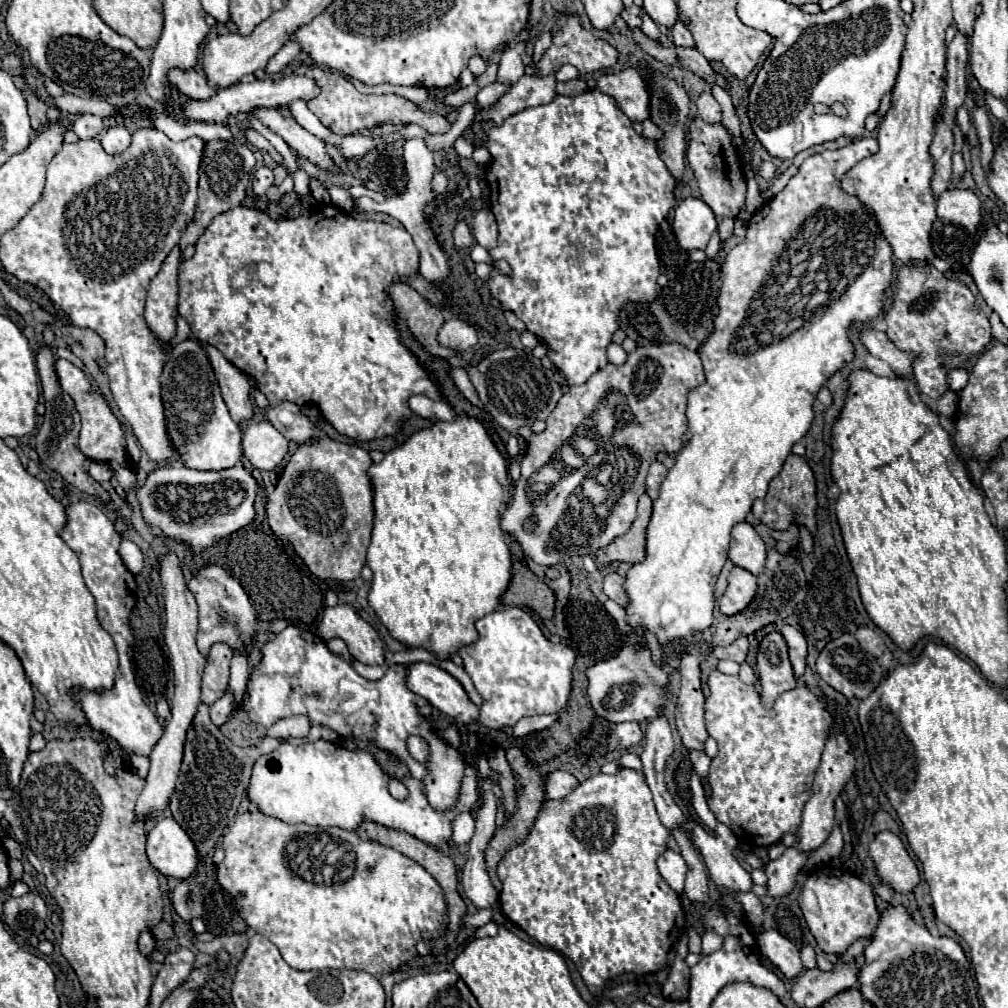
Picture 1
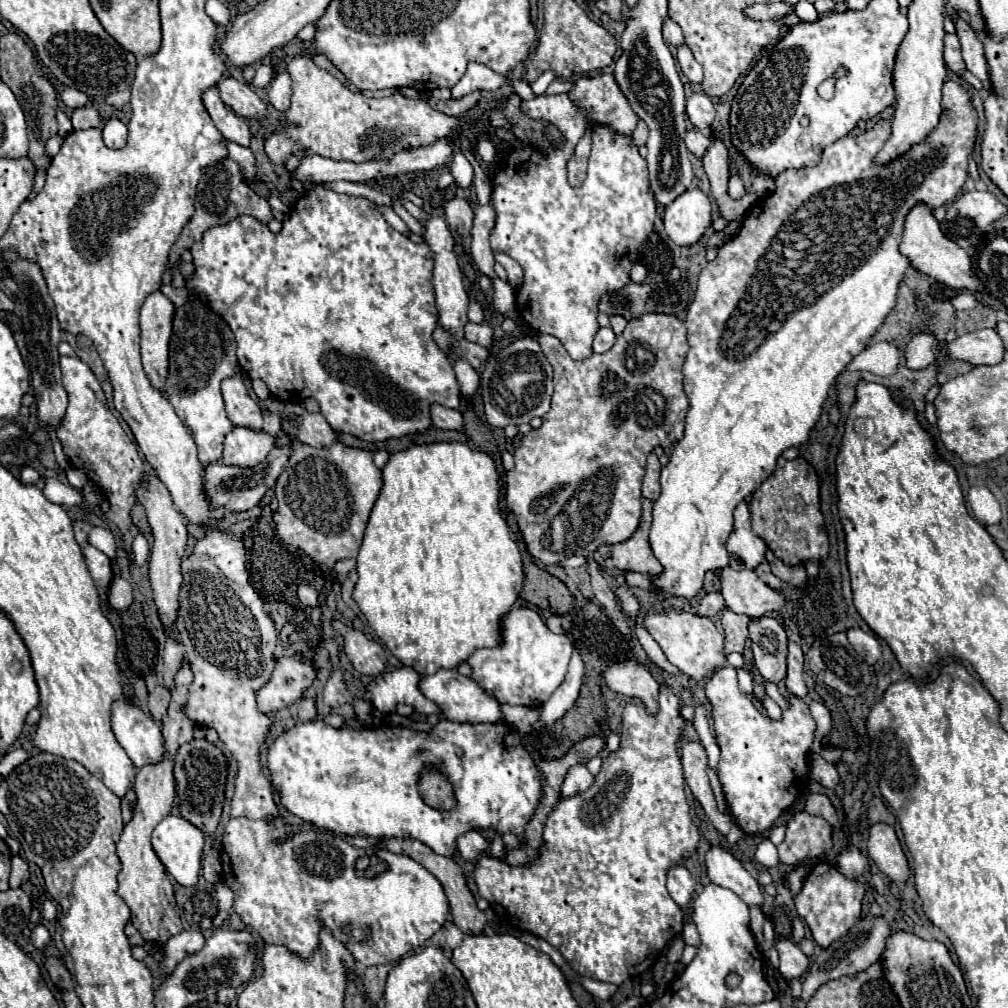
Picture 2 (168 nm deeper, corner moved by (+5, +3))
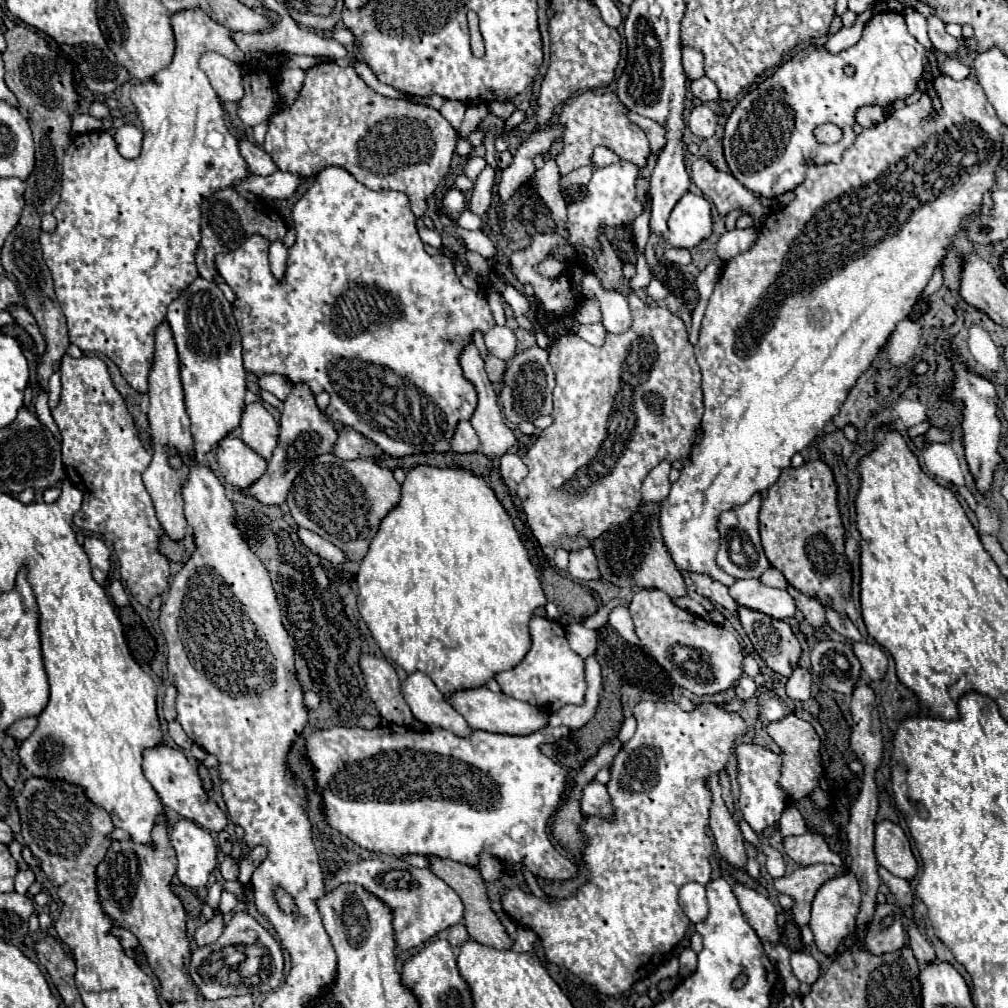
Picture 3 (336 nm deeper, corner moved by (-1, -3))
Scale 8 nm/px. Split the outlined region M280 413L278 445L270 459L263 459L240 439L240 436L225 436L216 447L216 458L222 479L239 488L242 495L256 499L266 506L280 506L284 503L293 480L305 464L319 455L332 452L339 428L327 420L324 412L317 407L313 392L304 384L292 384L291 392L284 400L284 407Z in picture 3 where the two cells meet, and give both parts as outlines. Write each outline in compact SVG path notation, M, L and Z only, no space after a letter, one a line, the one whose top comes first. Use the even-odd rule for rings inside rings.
M292 384L291 392L284 400L284 407L280 413L278 445L273 450L272 457L268 459L267 472L249 487L240 489L242 495L256 499L266 506L280 506L284 503L293 480L305 464L319 455L332 452L339 428L327 420L324 412L317 407L313 392L304 384Z
M225 436L216 447L216 458L218 461L219 470L222 473L222 479L228 482L233 487L245 489L251 483L260 479L267 472L268 460L263 459L249 445L240 439L240 436Z

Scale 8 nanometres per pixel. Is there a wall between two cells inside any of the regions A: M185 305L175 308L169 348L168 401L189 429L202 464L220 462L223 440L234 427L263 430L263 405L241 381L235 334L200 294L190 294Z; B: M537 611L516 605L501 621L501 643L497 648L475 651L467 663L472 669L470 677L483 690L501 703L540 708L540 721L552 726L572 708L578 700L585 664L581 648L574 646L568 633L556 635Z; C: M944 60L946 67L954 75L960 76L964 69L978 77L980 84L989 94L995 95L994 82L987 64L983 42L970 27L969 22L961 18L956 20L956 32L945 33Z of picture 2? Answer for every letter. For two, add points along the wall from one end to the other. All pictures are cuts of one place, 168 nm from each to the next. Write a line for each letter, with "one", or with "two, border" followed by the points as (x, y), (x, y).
A: two, border (240, 375), (230, 376), (220, 385), (224, 411), (234, 426)
B: two, border (574, 646), (562, 683), (540, 708)
C: two, border (956, 32), (961, 50), (965, 68)

